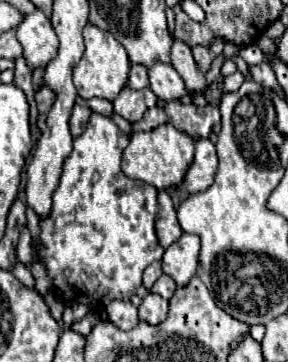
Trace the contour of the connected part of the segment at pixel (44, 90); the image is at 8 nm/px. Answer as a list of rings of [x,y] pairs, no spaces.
[[[41,86],[41,90],[35,94],[35,100],[37,100],[37,108],[39,108],[39,112],[41,112],[41,114],[49,112],[49,108],[53,106],[53,100],[55,100],[55,98],[57,98],[57,94],[55,94],[51,88]]]

